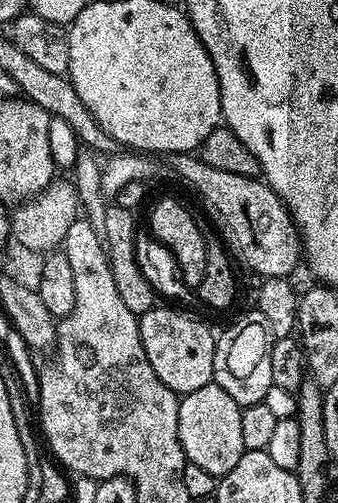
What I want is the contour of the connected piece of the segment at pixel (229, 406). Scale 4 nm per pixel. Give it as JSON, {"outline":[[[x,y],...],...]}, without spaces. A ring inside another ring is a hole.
{"outline":[[[214,381],[184,394],[180,398],[179,437],[186,460],[216,477],[231,471],[246,451],[240,428],[241,410],[242,406]]]}

